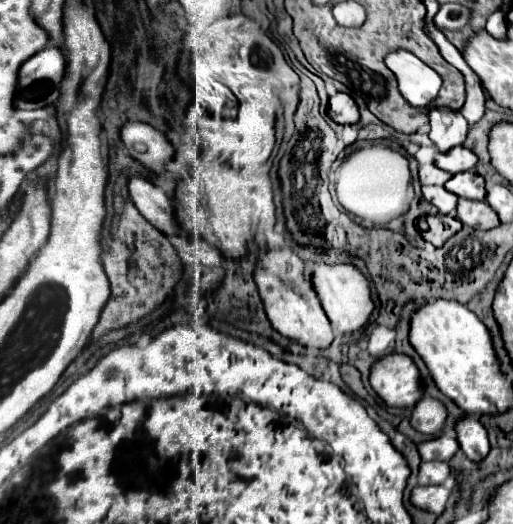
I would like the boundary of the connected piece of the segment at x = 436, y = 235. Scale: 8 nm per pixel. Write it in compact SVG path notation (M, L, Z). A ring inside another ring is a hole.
M434 216L434 218L428 218L426 222L428 222L428 230L422 232L422 236L424 240L432 242L436 248L444 244L444 238L454 236L462 228L458 218L452 218L452 216Z

